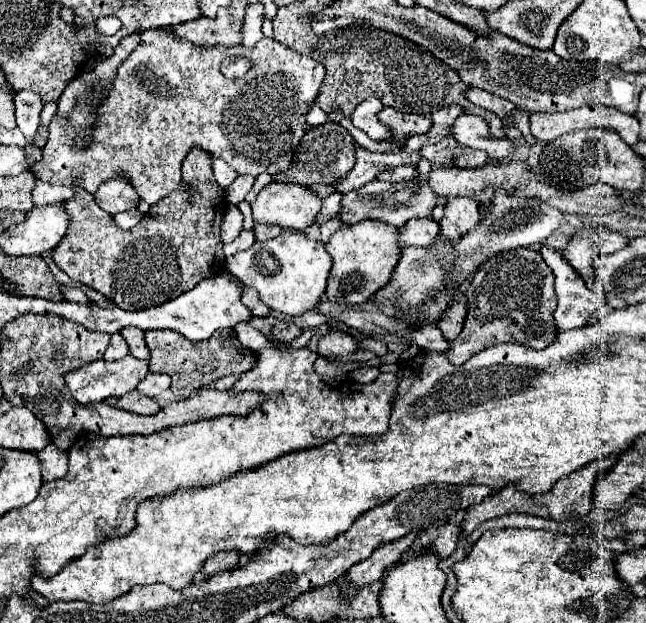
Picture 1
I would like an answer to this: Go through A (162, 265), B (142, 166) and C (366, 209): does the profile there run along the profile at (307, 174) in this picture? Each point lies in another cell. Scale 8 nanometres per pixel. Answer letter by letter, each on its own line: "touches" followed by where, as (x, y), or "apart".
A: apart
B: touches (293, 155)
C: apart

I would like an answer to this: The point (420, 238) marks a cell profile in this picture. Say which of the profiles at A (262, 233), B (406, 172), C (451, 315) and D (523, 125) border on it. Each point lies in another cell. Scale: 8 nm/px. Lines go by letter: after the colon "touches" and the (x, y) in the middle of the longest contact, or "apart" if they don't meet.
A: apart
B: apart
C: apart
D: apart

